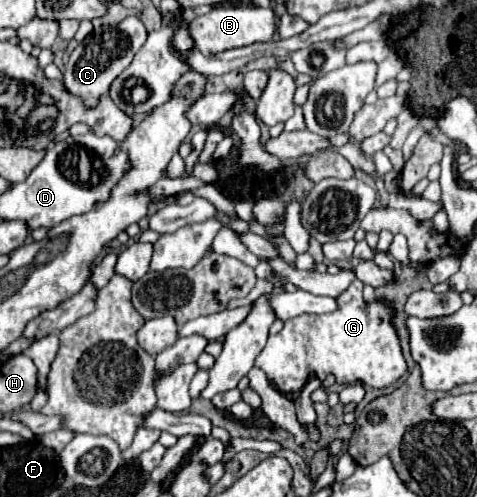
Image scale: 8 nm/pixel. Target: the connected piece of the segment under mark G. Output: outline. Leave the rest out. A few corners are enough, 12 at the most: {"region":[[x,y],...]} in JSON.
{"region":[[354,280],[330,314],[256,356],[280,392],[312,374],[386,388],[406,372],[394,308]]}

